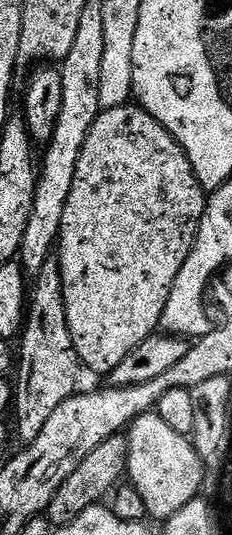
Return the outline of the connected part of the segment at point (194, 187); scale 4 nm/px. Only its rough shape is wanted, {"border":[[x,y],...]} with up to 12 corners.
{"border":[[137,105],[80,149],[56,244],[79,364],[159,330],[208,193]]}

